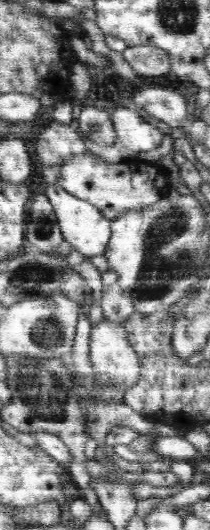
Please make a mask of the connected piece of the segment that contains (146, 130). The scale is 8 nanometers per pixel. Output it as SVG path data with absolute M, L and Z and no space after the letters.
M119 107L111 114L113 127L118 140L123 145L136 153L148 152L161 145L164 138L163 132L155 128L131 108Z

